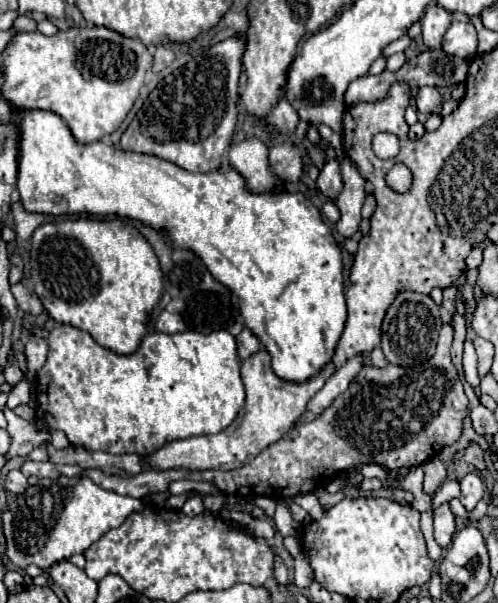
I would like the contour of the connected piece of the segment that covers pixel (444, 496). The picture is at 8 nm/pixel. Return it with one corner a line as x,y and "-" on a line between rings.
458,480
444,482
444,484
438,488
438,492
434,494
434,506
432,506
432,508
448,502
452,496
458,496
458,494
460,494
460,482
458,482

